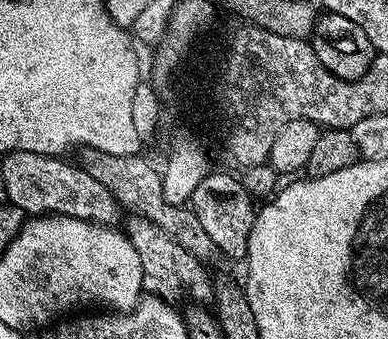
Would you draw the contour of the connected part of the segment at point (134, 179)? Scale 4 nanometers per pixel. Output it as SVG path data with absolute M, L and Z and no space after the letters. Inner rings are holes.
M90 150L85 153L85 156L86 172L92 174L96 182L100 182L108 189L123 209L130 208L126 210L148 218L148 222L156 222L156 226L160 226L164 234L180 242L180 246L184 246L184 250L191 252L202 264L210 266L213 265L214 259L219 259L220 253L216 242L212 242L211 236L204 231L204 225L200 222L200 218L196 218L193 208L186 204L170 204L168 198L164 198L162 172L154 169L145 160L145 155L117 156Z

